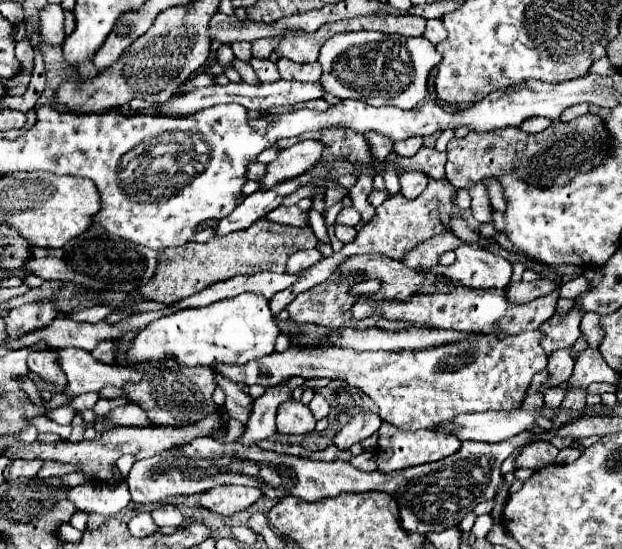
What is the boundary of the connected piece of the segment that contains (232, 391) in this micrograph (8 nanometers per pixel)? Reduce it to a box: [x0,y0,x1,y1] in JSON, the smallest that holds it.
[216,377,254,425]

